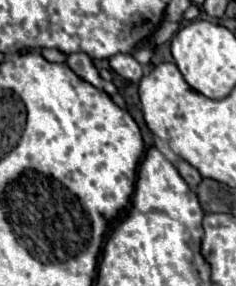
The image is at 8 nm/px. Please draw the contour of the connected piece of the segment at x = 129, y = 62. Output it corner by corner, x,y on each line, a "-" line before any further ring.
117,53
115,57
109,59
109,65
111,69
121,75
123,79
129,79
129,81
139,81
143,77
143,67
141,63
135,61
133,55
129,53

